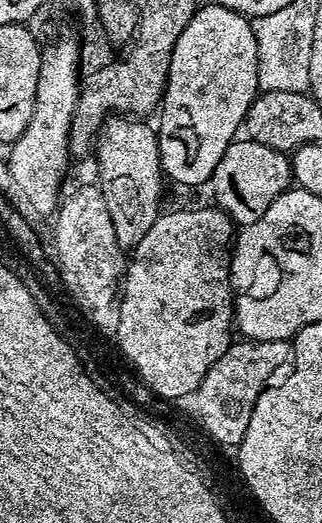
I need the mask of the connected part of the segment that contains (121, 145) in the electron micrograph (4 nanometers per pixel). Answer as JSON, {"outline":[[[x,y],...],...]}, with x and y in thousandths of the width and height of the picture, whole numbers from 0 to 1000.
{"outline":[[[351,220],[314,241],[301,262],[301,308],[314,314],[314,346],[307,359],[326,371],[326,386],[345,403],[345,423],[357,426],[357,457],[370,457],[379,478],[410,480],[469,442],[469,434],[488,424],[506,405],[500,394],[500,342],[506,329],[500,319],[497,289],[491,285],[491,256],[447,239],[447,229],[416,228],[401,220]]]}

